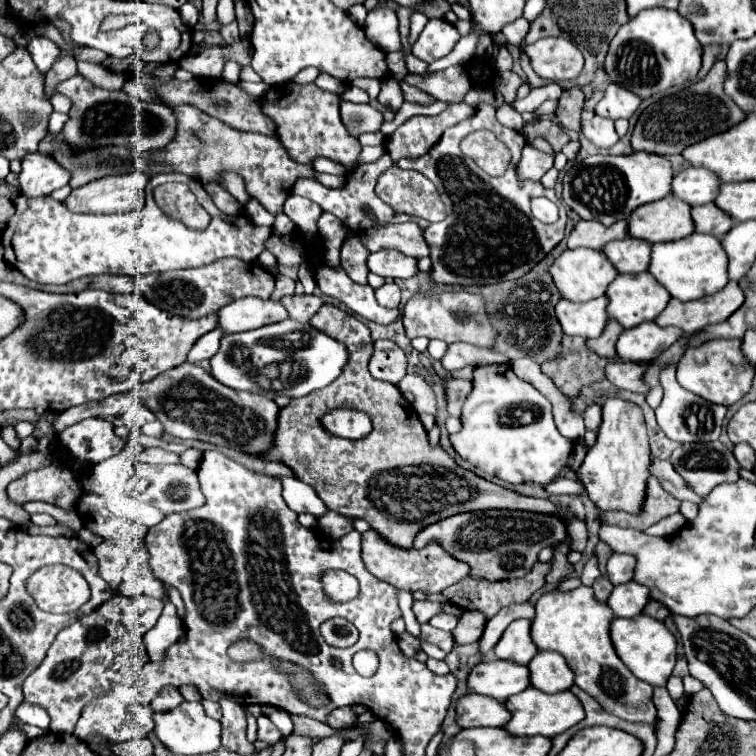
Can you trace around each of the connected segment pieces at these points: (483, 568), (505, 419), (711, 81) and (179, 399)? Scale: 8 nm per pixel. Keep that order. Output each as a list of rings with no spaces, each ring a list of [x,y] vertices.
[[[486,509],[458,513],[424,527],[416,533],[414,547],[426,545],[430,539],[436,539],[444,543],[444,547],[454,557],[460,557],[462,561],[468,561],[468,565],[472,565],[470,575],[480,575],[488,577],[490,581],[498,581],[510,577],[524,577],[538,561],[538,553],[542,547],[558,545],[566,541],[566,537],[566,521],[558,515],[512,509]]]
[[[508,363],[474,369],[472,391],[464,399],[460,419],[460,433],[450,435],[454,451],[470,465],[508,483],[546,485],[558,477],[574,451],[574,441],[562,437],[554,425],[550,401],[536,387],[522,381]]]
[[[718,59],[702,81],[648,105],[632,131],[630,143],[634,151],[674,155],[674,153],[680,153],[688,145],[694,145],[712,135],[724,133],[730,127],[742,123],[744,111],[738,109],[736,103],[732,103],[730,97],[722,91],[724,75],[726,75],[726,63],[724,59]]]
[[[182,363],[166,373],[160,373],[148,383],[134,386],[128,392],[109,396],[102,401],[88,401],[86,405],[76,405],[62,411],[56,419],[56,429],[52,435],[38,439],[38,451],[52,453],[56,433],[66,425],[74,425],[86,417],[106,417],[120,415],[128,411],[128,407],[146,403],[146,407],[156,415],[162,423],[164,431],[178,439],[198,439],[204,443],[212,443],[216,447],[236,447],[238,451],[250,457],[262,457],[274,445],[274,433],[278,429],[278,413],[280,407],[258,393],[234,391],[220,381],[216,381],[208,371],[198,365]]]

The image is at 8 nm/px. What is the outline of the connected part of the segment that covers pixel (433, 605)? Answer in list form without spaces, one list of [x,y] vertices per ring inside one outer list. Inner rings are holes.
[[[429,600],[414,601],[412,609],[414,609],[414,613],[416,613],[416,617],[418,617],[420,623],[426,623],[432,615],[436,615],[440,611],[448,611],[448,613],[458,615],[458,617],[460,617],[460,613],[464,612],[463,609],[456,607],[454,604],[452,605],[449,601],[445,603],[431,602]]]

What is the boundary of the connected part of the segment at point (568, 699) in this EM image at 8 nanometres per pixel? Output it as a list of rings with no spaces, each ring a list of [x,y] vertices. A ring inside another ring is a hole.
[[[528,687],[522,693],[508,697],[504,701],[504,707],[510,713],[510,721],[506,725],[502,725],[502,729],[514,737],[532,737],[532,735],[554,737],[554,735],[574,727],[580,719],[584,719],[584,709],[570,691],[560,691],[556,695],[548,695],[534,687]]]

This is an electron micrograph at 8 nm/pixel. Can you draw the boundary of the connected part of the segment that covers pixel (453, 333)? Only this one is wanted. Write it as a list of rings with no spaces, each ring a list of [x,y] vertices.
[[[440,293],[440,295],[414,295],[406,307],[404,307],[404,329],[406,335],[412,337],[428,337],[428,339],[442,339],[446,343],[454,343],[454,341],[464,341],[464,343],[472,343],[476,347],[492,347],[494,339],[496,339],[496,329],[490,325],[486,313],[484,313],[484,299],[480,295],[472,295],[472,293]]]

